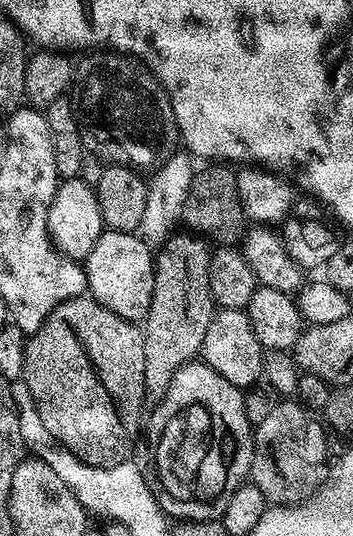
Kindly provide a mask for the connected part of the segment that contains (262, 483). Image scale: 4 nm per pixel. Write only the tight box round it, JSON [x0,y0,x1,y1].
[251,399,329,505]

